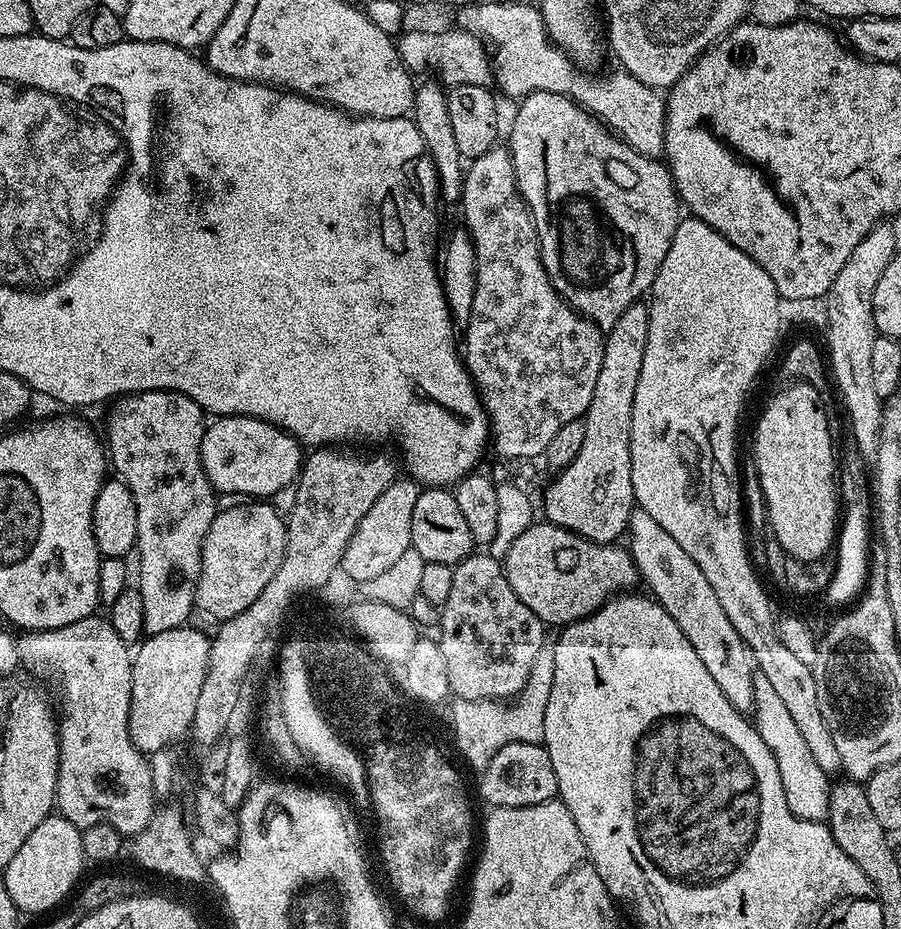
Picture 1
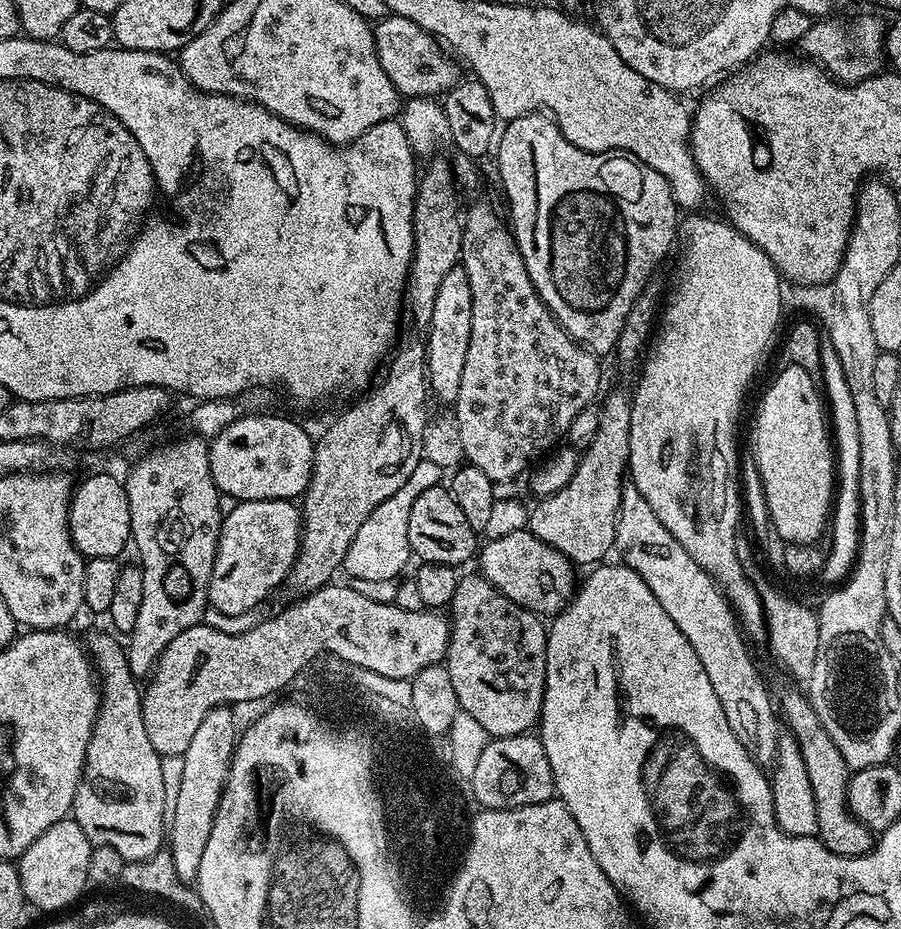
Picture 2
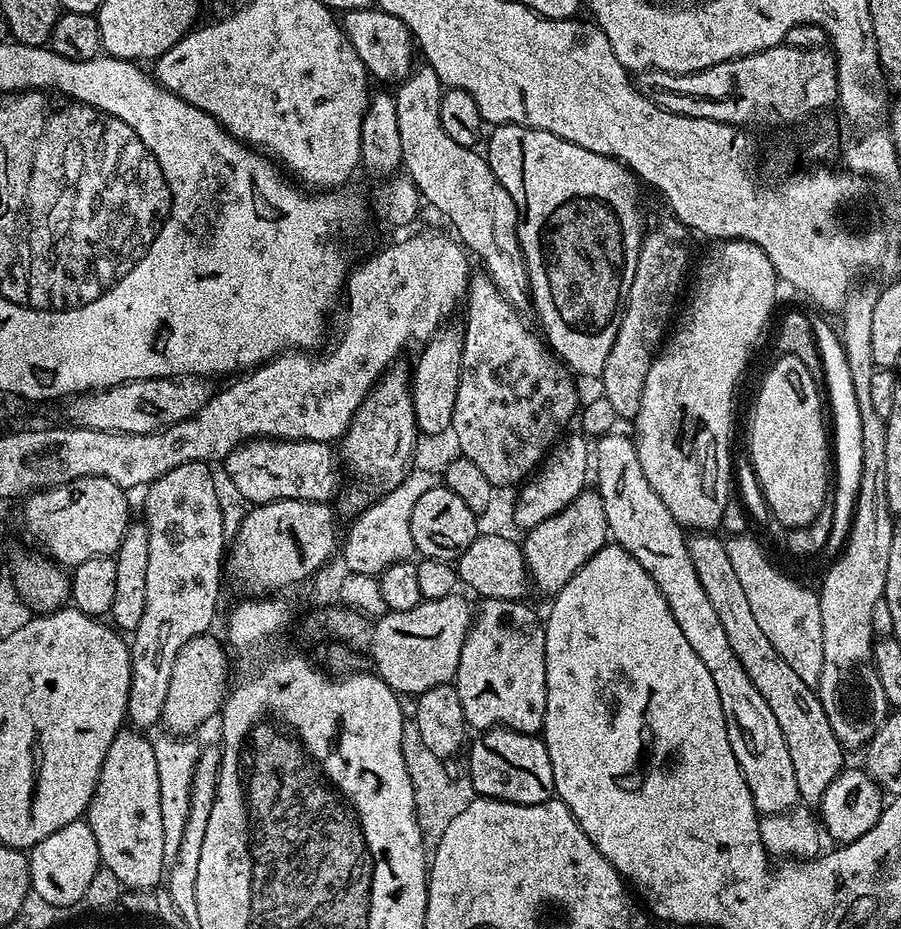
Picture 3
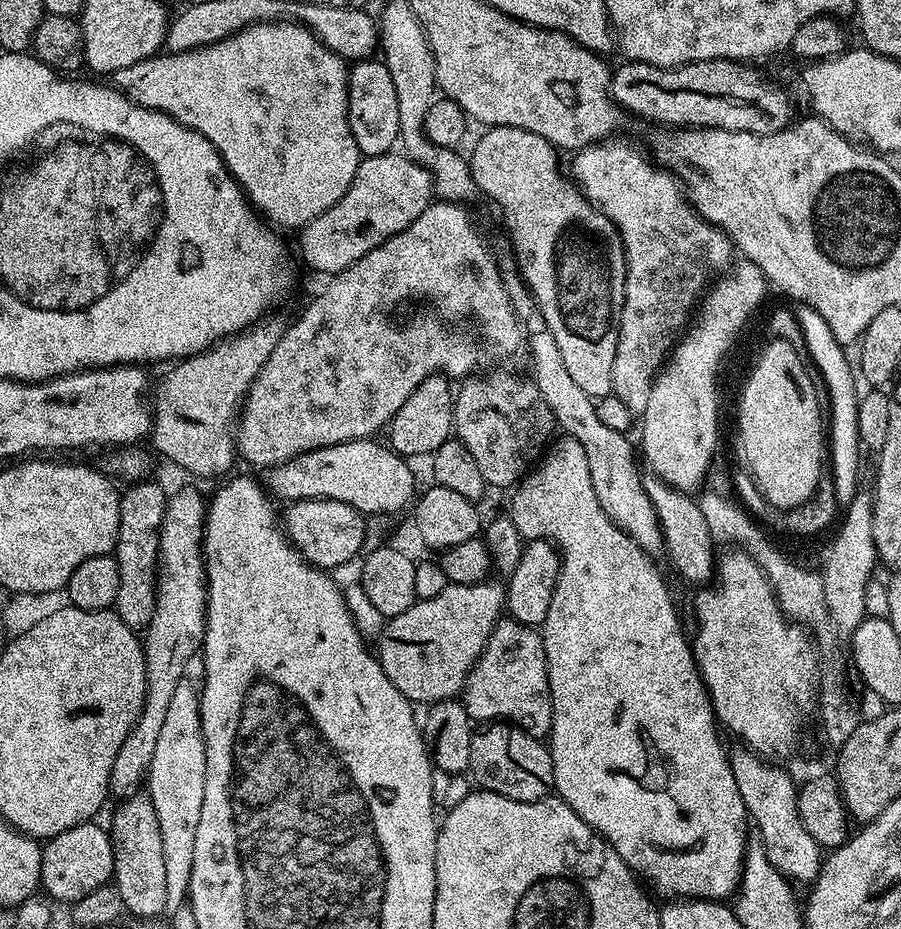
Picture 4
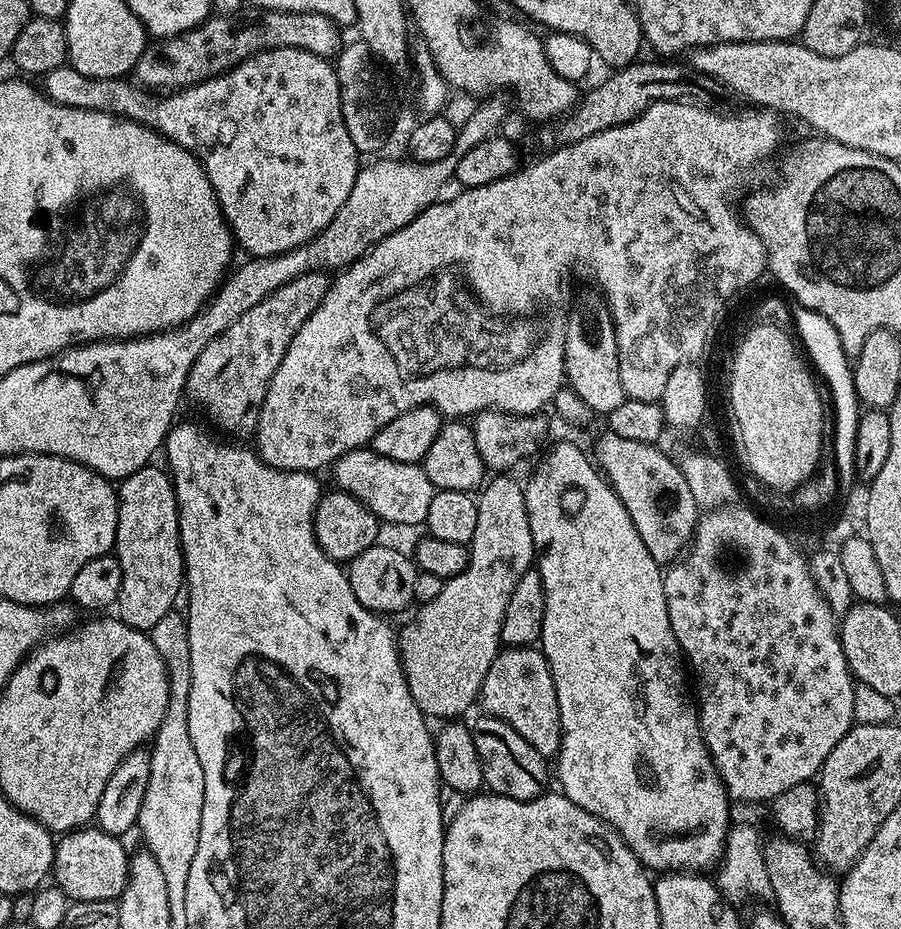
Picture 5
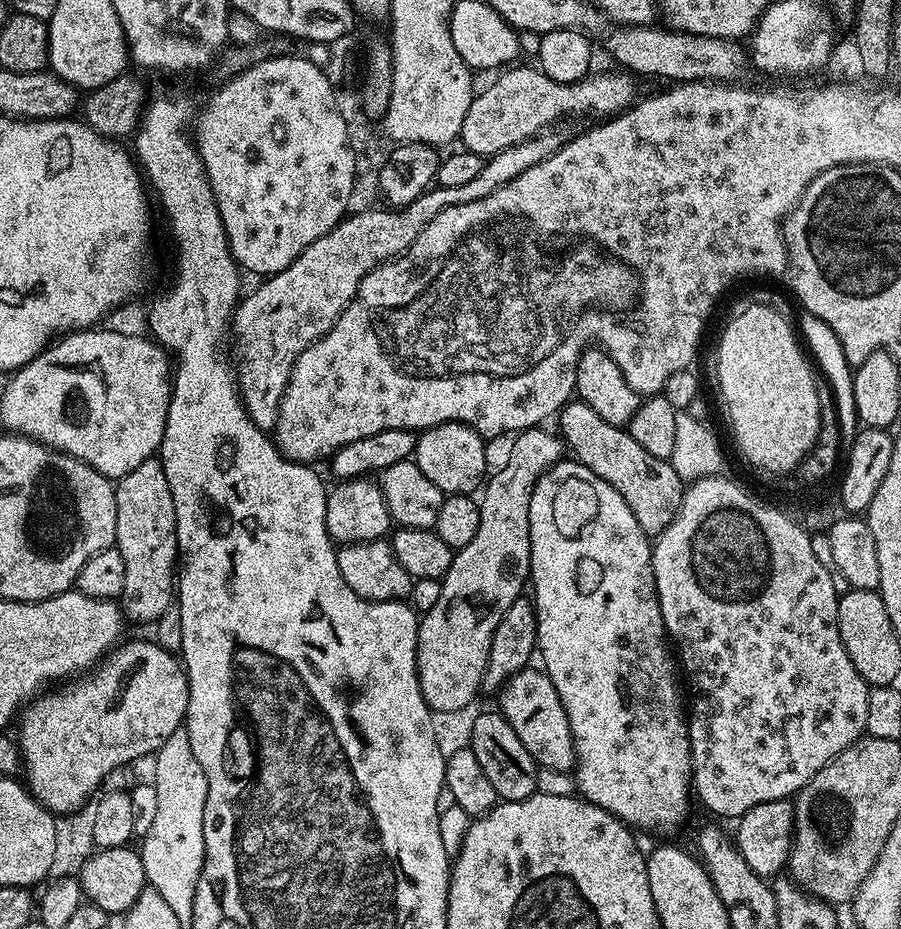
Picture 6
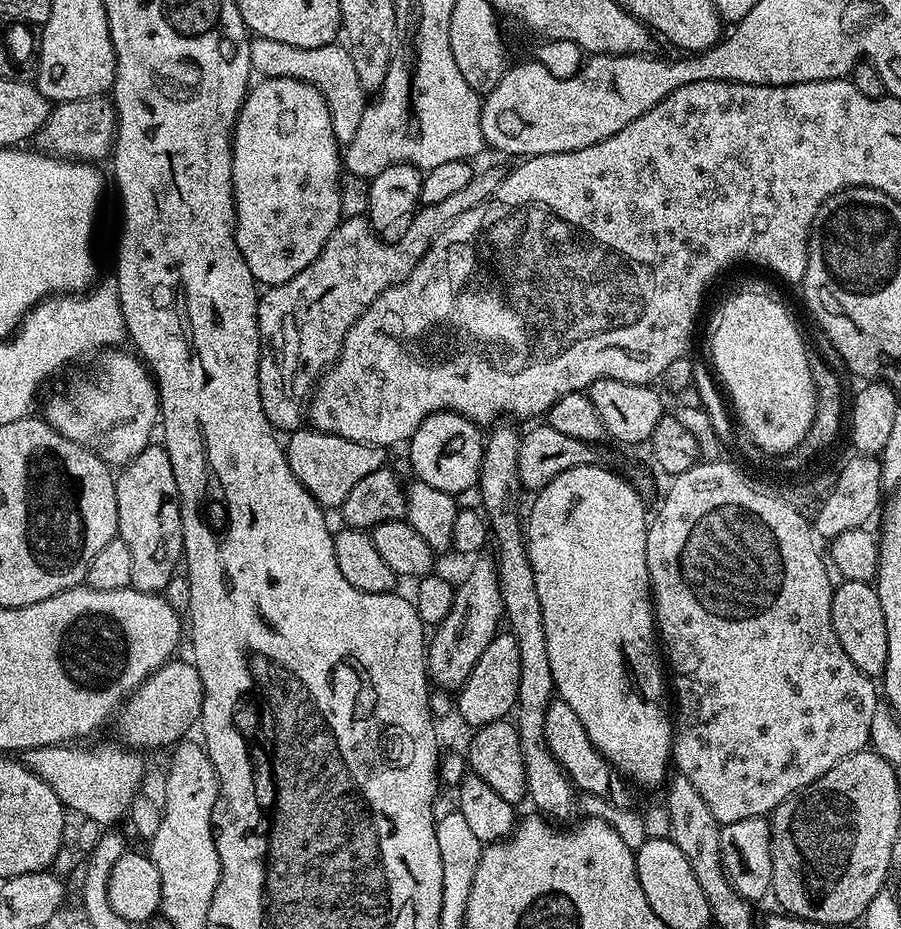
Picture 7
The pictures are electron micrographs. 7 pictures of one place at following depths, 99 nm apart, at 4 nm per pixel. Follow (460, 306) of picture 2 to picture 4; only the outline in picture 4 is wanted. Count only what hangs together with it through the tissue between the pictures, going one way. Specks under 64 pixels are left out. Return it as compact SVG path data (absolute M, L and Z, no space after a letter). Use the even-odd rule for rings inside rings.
M443 374L428 376L402 402L398 414L394 414L386 425L386 443L399 456L412 454L432 454L442 446L454 432L454 388L451 388L449 377Z

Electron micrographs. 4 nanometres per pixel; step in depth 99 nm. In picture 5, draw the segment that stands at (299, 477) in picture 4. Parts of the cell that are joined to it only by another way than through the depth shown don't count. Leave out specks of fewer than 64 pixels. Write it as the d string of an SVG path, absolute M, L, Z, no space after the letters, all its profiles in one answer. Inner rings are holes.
M365 446L362 448L355 448L346 454L342 454L336 459L336 463L331 465L330 472L336 475L335 487L342 492L348 492L354 498L358 498L358 502L362 502L372 513L376 515L377 520L388 522L402 522L423 525L426 514L430 514L430 502L436 497L437 489L430 482L430 478L426 474L426 470L420 464L411 464L410 462L394 462L394 458L382 458L382 454L373 452L371 447Z

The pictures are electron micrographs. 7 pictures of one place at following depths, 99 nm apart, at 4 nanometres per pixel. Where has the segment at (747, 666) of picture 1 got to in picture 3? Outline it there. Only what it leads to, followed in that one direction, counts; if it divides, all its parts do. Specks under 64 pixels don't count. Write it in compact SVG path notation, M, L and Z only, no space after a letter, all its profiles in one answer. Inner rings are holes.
M616 435L601 436L594 444L594 476L596 472L594 488L602 498L602 506L606 506L608 535L636 559L638 566L642 566L642 570L646 570L650 578L654 578L654 586L662 590L662 598L666 598L670 606L670 614L674 614L674 622L678 622L686 642L690 642L694 654L698 654L698 658L702 658L702 662L706 665L706 670L710 670L710 678L714 678L714 686L718 686L718 702L722 702L722 714L726 722L730 750L734 750L734 758L738 758L740 772L746 778L746 786L750 786L750 794L754 798L757 813L772 816L787 812L797 806L800 795L798 781L794 779L794 766L790 763L790 750L786 750L786 738L782 738L782 729L778 727L778 722L774 719L766 698L758 694L758 686L754 686L750 674L742 670L742 662L738 662L738 654L730 650L726 630L722 630L722 622L718 622L718 614L710 603L710 598L706 598L706 590L702 590L702 582L698 582L694 562L690 562L685 529L681 528L674 514L666 510L666 502L662 502L662 498L654 494L654 486L646 482L646 474L642 474L642 462L638 462L638 450L633 437Z

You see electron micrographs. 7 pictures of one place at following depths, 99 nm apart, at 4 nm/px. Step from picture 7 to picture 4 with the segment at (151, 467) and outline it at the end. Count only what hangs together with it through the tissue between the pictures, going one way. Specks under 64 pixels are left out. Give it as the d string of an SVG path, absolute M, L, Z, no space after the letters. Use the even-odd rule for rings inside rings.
M145 478L139 482L132 482L127 485L128 489L123 489L120 497L120 521L118 522L118 538L116 539L116 546L114 555L118 562L118 598L116 599L114 610L122 618L122 622L126 622L126 626L130 626L134 630L147 629L148 624L154 618L156 613L156 582L158 579L158 565L160 563L160 531L162 530L162 522L164 521L164 512L168 509L169 497L164 496L164 492L156 484L151 484L151 479Z

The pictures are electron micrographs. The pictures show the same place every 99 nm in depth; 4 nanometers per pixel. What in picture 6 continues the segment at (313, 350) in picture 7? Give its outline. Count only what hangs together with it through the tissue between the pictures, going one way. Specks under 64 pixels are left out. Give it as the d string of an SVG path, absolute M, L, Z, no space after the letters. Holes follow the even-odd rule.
M553 126L539 135L518 142L517 145L498 150L497 153L485 159L482 170L478 170L478 178L464 183L463 186L446 186L445 188L433 186L418 198L414 198L414 202L410 202L399 210L356 213L353 211L345 215L344 219L335 224L322 238L310 242L310 246L306 246L306 250L302 250L302 254L298 254L298 258L290 262L290 266L286 266L286 270L257 283L260 285L249 296L247 293L237 304L231 330L231 335L234 337L234 367L240 386L240 397L244 399L244 408L248 411L249 418L263 432L271 433L278 422L280 403L298 358L315 340L320 340L336 325L338 318L346 310L346 306L356 297L356 291L364 276L373 272L378 265L394 260L406 252L418 238L418 234L422 234L424 227L438 214L442 214L442 210L455 204L465 204L471 200L486 198L494 194L494 190L498 190L506 182L518 178L518 174L526 174L530 166L538 166L538 162L554 155L574 135L573 129L560 127L564 126Z

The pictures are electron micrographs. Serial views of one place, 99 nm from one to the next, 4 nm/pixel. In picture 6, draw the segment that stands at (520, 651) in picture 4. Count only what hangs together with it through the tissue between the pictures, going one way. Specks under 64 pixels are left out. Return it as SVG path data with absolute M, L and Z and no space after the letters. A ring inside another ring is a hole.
M529 666L508 679L499 693L498 711L508 725L518 734L518 739L526 750L530 750L530 758L544 771L571 773L576 766L576 747L570 734L570 722L566 718L566 710L558 698L558 690L554 690L554 682L543 671Z

